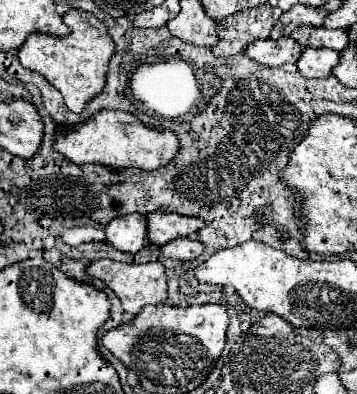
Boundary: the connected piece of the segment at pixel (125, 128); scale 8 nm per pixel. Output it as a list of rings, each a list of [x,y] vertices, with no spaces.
[[[99,111],[89,121],[77,125],[67,135],[59,135],[53,143],[55,151],[65,155],[75,165],[99,163],[113,169],[137,167],[143,171],[153,171],[165,167],[179,151],[179,139],[173,131],[159,131],[153,125],[145,125],[135,115],[123,111]]]

